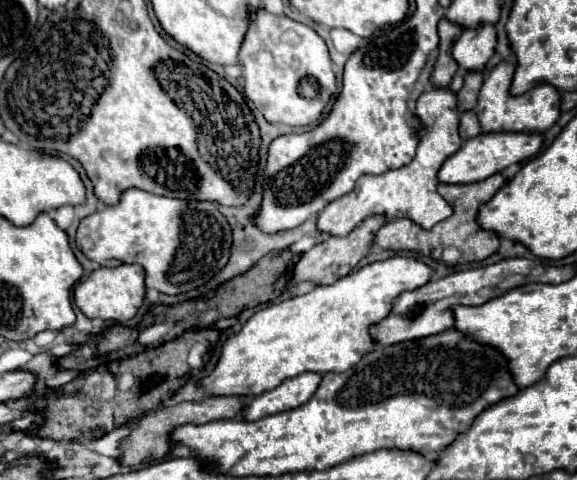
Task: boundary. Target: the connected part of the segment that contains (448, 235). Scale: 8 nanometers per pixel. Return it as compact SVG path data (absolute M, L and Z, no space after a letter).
M492 175L484 181L478 183L470 183L470 185L438 185L436 191L450 203L450 207L454 209L454 215L436 223L432 229L422 229L418 227L414 221L410 219L396 219L396 221L388 221L380 227L380 231L374 235L374 245L382 247L382 249L390 249L390 251L416 251L422 253L426 257L432 257L436 261L440 261L440 253L446 247L456 247L462 253L462 263L472 263L472 261L484 261L486 257L490 257L498 245L500 245L500 237L492 231L484 231L478 223L476 223L476 213L478 207L486 201L492 199L492 195L506 183L506 179L502 175Z

